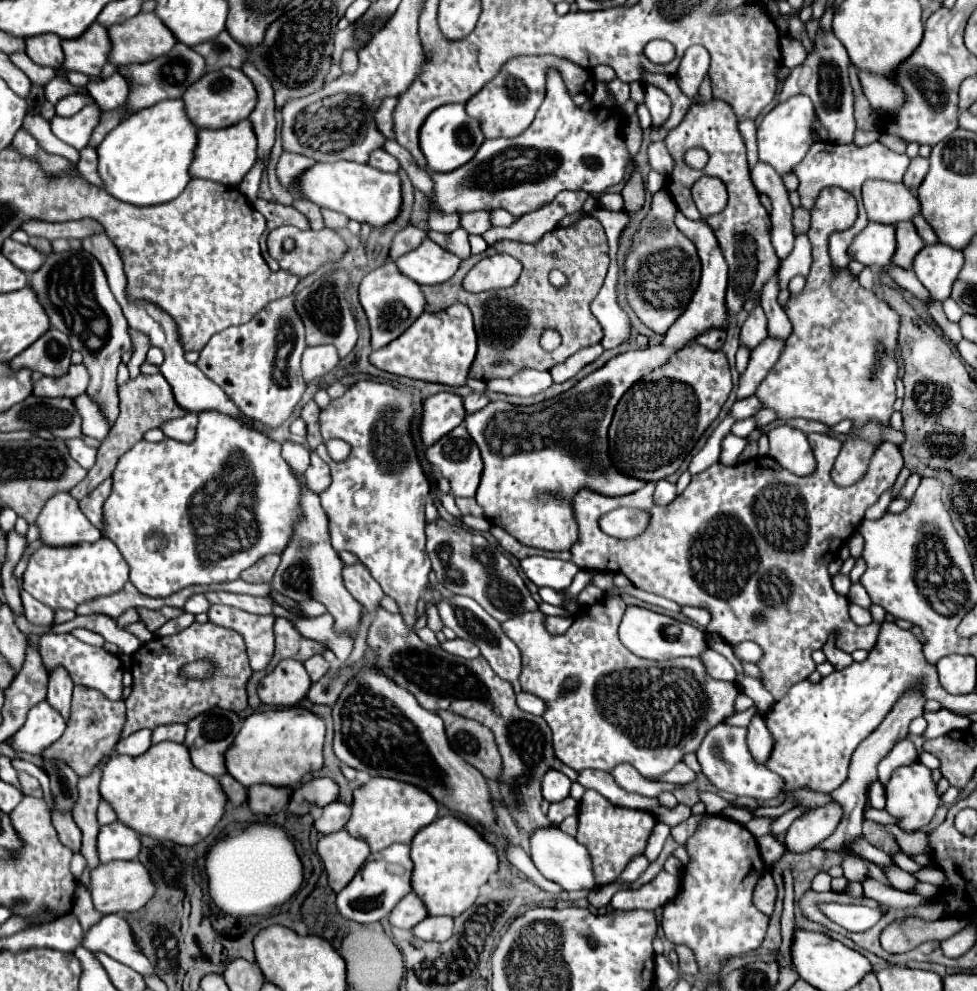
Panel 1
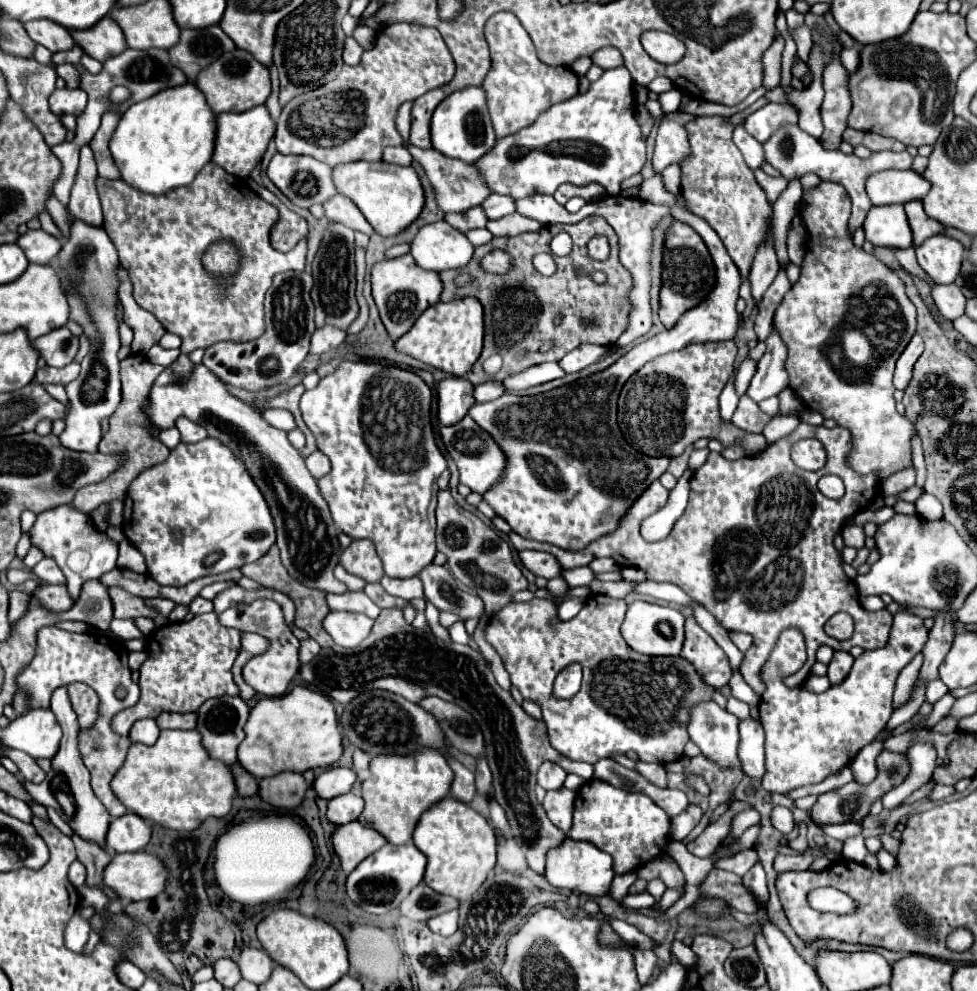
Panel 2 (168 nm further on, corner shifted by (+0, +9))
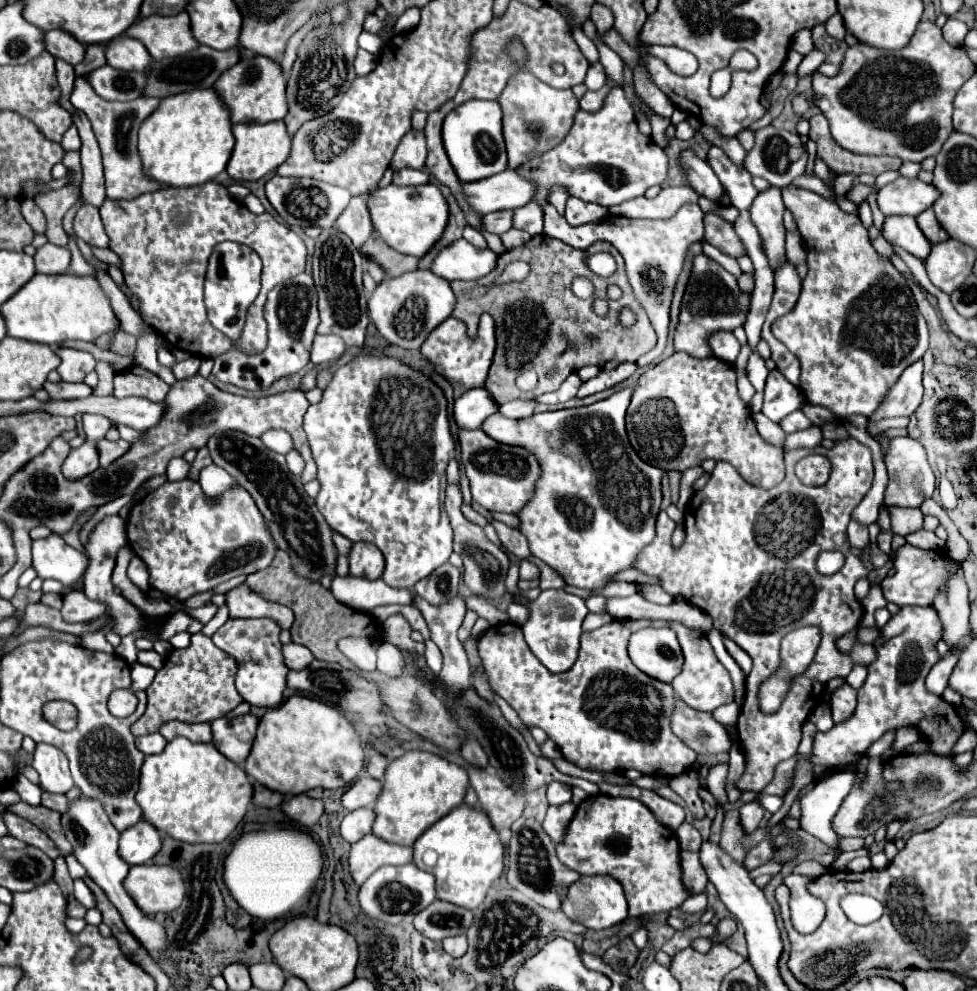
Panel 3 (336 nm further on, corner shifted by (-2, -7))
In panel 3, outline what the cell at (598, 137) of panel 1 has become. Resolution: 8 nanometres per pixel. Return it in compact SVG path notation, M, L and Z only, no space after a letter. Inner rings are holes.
M614 88L600 112L592 114L580 110L576 114L572 130L562 144L542 154L540 158L522 164L516 172L538 184L534 200L540 204L548 202L548 190L554 184L564 184L572 196L610 208L644 196L650 186L662 184L668 176L668 156L660 146L652 142L650 136L644 136L638 130L624 90Z

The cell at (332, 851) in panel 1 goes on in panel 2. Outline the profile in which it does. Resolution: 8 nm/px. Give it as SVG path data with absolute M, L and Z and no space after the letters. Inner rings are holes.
M350 822L344 826L336 826L330 836L334 852L340 858L340 866L344 874L350 874L366 856L376 852L386 844L384 836L376 830L362 826L360 822Z

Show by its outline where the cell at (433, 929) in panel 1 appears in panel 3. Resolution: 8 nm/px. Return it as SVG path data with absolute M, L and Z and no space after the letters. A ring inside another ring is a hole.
M452 936L452 938L444 940L442 944L444 944L444 950L446 950L452 958L460 958L460 956L464 956L464 952L466 952L466 948L468 948L468 944L466 944L466 936Z

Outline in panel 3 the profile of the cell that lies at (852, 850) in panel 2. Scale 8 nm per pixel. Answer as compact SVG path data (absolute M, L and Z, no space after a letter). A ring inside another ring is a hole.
M834 772L800 798L800 828L834 850L838 848L838 836L832 832L832 818L848 796L854 782L852 778L854 772Z

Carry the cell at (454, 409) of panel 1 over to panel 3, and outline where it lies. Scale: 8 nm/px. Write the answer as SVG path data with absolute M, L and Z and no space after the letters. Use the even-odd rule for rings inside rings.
M470 388L464 394L460 394L454 402L454 418L460 428L480 428L482 422L498 412L498 404L492 400L492 394L484 388Z

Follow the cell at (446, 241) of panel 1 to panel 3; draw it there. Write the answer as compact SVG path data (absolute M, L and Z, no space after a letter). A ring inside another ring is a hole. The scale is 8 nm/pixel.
M500 210L500 212L486 214L484 216L484 226L488 228L488 232L504 234L504 232L508 232L512 228L512 216L514 216L512 210Z

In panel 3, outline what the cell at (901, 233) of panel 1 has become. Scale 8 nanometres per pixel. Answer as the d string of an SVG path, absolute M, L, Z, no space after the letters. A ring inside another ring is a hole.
M932 208L924 210L916 220L918 220L920 230L926 234L926 238L928 238L932 244L938 244L938 242L944 242L944 240L950 238L950 236L944 232L944 228L940 228L940 222L936 220L936 214L932 212Z

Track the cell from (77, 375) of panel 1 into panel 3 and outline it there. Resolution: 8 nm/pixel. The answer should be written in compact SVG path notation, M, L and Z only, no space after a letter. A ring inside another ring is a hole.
M46 382L44 384L44 390L48 392L50 398L56 398L56 400L70 400L70 398L86 398L92 394L92 388L86 386L84 382L80 384L68 384L68 382L58 382L58 384L52 384L52 382Z

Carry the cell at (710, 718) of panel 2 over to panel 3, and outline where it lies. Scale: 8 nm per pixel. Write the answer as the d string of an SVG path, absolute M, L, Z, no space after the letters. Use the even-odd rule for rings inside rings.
M676 700L676 708L670 716L670 728L686 746L700 754L728 752L732 746L726 728L718 724L712 714L696 712L682 700Z

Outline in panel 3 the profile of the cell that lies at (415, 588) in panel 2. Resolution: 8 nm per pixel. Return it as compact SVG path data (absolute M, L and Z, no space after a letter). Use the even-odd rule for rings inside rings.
M336 576L332 580L332 594L356 610L370 612L382 604L412 604L412 590L398 590L382 580L370 582L354 576Z

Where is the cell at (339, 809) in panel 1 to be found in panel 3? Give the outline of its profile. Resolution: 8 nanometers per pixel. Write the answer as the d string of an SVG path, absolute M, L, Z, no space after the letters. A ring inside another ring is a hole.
M360 808L360 810L348 812L340 824L340 834L350 844L356 840L362 840L366 834L372 832L374 820L376 820L376 814L372 808Z

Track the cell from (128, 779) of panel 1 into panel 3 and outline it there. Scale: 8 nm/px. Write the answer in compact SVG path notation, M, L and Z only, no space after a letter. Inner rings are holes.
M178 736L160 754L146 756L136 802L148 822L180 842L224 842L248 812L252 782L238 764L224 758L212 744L196 744Z

